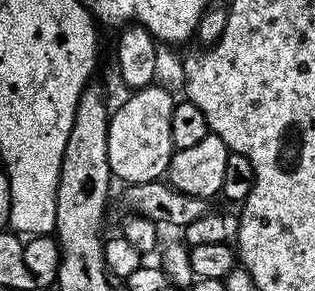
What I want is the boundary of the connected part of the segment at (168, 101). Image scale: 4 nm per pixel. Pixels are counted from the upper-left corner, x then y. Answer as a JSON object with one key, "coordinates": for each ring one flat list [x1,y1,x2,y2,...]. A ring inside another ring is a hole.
{"coordinates":[[153,82,147,88,138,88,116,108,116,113,108,120,108,133,102,140,110,170,121,185,154,182,167,173,172,154,176,151,174,138,170,135,170,118,174,114,177,101,173,93]]}

